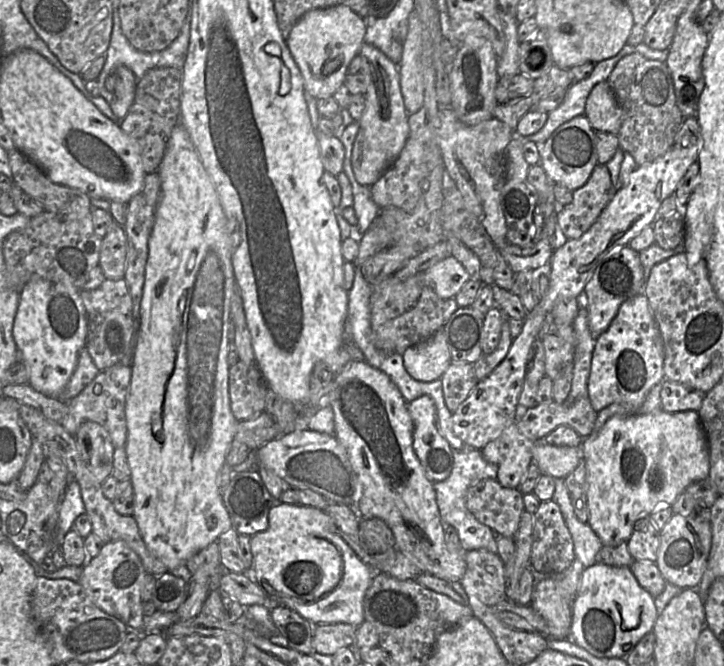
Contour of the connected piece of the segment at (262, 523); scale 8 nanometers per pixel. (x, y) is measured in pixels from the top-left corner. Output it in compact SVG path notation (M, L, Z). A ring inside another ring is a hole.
M258 470L234 471L222 496L239 534L252 537L267 530L270 509L277 501L268 492Z

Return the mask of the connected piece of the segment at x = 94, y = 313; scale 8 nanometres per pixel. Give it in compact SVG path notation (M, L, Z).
M124 278L104 282L93 290L80 290L87 319L85 349L99 371L118 363L131 363L134 350L136 327L133 318L133 303Z

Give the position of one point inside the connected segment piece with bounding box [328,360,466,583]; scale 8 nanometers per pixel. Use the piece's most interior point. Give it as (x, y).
(371, 420)

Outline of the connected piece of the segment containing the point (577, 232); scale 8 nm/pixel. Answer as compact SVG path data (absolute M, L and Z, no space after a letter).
M597 163L587 182L572 191L572 201L557 210L555 223L560 237L579 238L595 222L616 190L606 164Z

